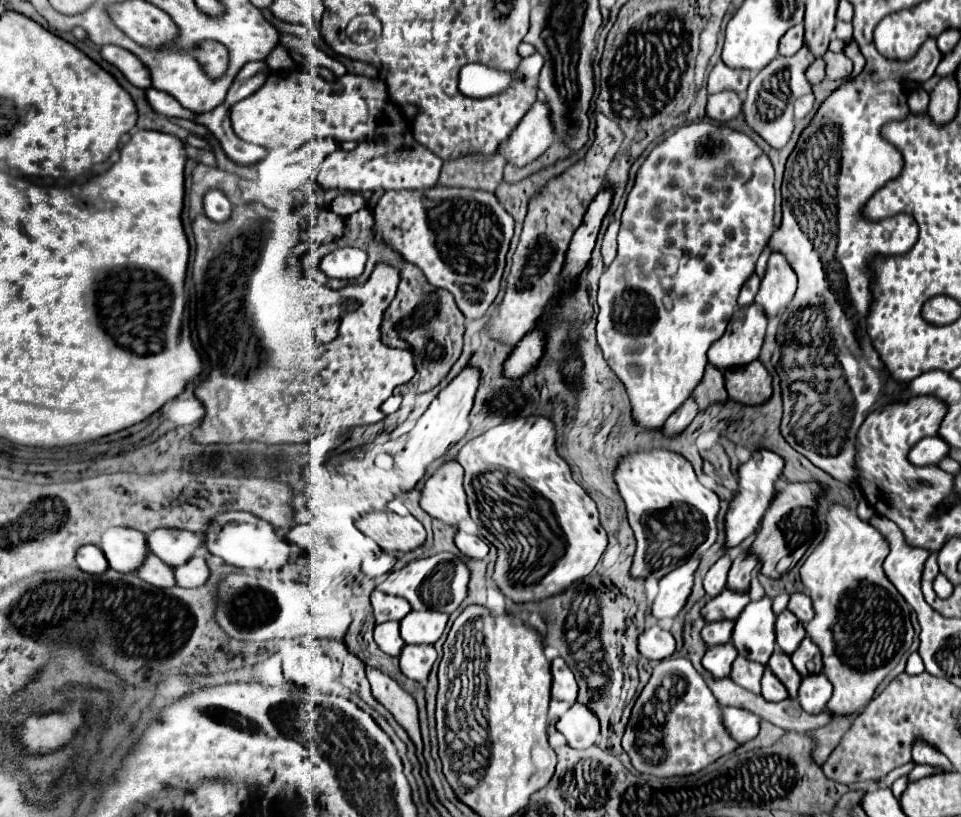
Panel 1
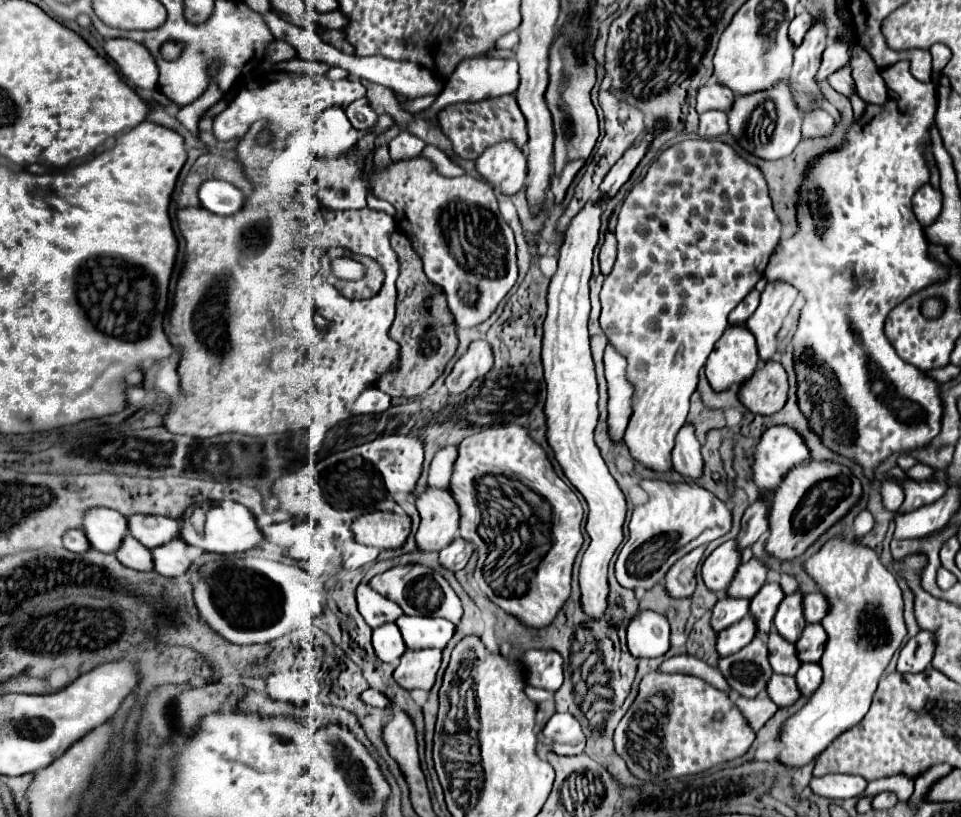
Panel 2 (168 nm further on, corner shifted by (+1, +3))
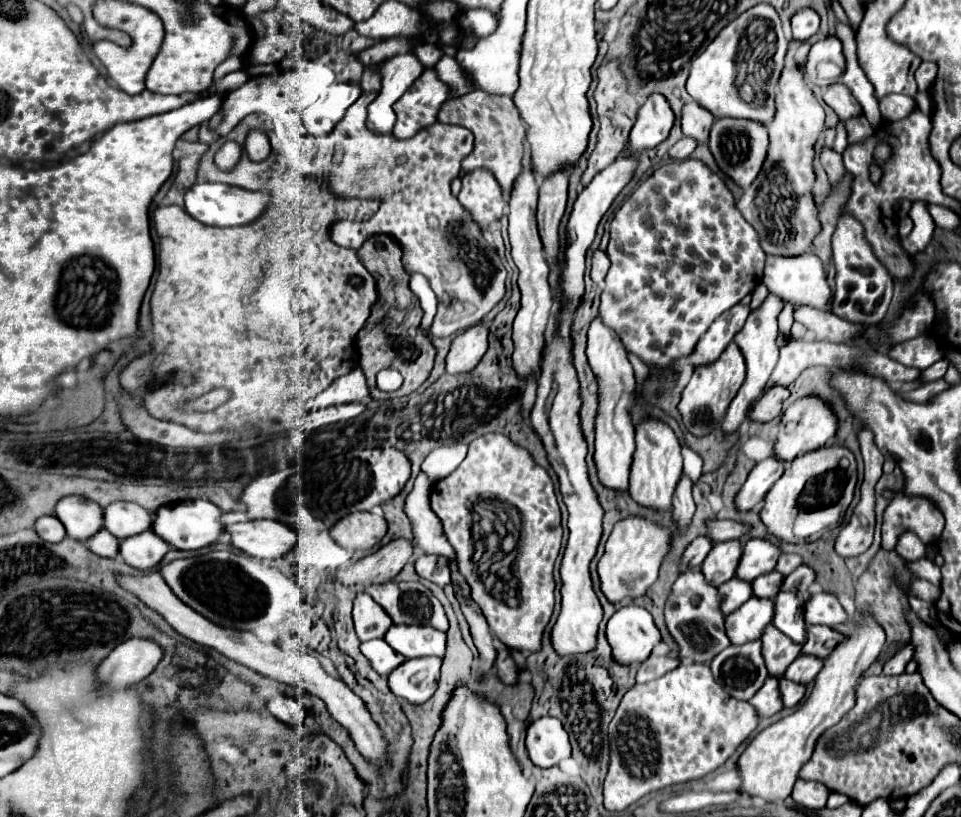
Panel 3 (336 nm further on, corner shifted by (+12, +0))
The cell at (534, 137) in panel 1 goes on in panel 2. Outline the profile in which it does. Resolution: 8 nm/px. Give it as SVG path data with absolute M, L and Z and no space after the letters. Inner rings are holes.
M500 141L476 159L476 169L488 183L494 183L506 195L512 195L524 187L528 157L524 157L524 149L516 149L514 141Z

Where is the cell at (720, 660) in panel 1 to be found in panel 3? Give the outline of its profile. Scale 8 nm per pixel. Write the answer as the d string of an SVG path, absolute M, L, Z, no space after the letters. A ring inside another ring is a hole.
M749 598L741 608L727 616L725 628L731 644L745 644L761 638L765 626L773 620L773 600Z

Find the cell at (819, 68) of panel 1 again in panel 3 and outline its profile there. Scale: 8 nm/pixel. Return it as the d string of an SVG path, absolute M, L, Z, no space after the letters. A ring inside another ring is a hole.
M831 36L831 38L825 38L825 40L817 42L817 44L813 44L813 46L811 46L811 52L809 52L809 58L807 58L807 64L805 64L807 78L809 78L813 84L829 86L831 82L837 82L837 80L823 80L823 78L819 78L817 66L819 66L821 62L833 62L835 66L839 66L841 70L845 70L845 56L843 56L839 38Z

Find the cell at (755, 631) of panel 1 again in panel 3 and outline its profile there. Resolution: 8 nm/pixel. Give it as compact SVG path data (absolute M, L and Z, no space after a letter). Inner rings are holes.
M773 570L773 572L753 580L753 594L761 596L761 598L775 598L781 584L783 584L783 574Z

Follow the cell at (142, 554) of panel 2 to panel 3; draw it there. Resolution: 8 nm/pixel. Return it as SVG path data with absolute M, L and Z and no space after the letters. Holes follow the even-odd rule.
M101 528L101 532L93 538L89 538L89 542L85 542L87 548L99 556L107 556L107 558L115 558L117 556L117 538L107 532L105 528Z

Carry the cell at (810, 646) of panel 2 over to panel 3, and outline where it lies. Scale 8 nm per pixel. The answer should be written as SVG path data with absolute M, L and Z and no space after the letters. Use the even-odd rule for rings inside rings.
M809 626L807 628L807 642L803 644L803 652L813 654L817 658L827 658L843 638L845 638L845 634L837 632L835 628Z

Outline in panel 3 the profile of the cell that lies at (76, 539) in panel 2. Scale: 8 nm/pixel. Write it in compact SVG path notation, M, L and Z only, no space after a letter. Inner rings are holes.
M41 516L41 518L37 518L35 530L45 542L59 542L59 540L65 538L65 528L55 516Z

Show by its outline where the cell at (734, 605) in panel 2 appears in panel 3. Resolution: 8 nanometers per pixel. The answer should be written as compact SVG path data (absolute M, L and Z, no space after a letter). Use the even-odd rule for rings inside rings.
M733 578L725 584L719 586L719 596L721 596L721 610L725 614L731 614L733 610L737 610L743 602L747 602L753 596L753 588L751 582L745 582L741 578Z

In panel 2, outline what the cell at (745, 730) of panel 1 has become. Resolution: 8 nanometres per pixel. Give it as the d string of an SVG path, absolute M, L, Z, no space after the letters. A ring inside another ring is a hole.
M738 697L734 703L738 705L740 713L744 713L744 717L748 717L748 725L752 725L752 731L756 731L756 733L778 711L778 705L774 705L768 697L754 697L754 699Z

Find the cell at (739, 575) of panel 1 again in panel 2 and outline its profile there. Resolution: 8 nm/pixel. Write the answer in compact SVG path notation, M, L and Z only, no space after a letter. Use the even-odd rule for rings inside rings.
M758 499L756 503L752 503L744 517L742 517L742 529L740 529L740 535L736 537L736 543L738 543L738 549L744 551L746 547L752 547L768 529L768 503L764 499Z

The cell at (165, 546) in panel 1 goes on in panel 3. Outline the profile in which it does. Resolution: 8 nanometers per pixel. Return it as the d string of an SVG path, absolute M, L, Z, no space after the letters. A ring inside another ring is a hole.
M113 502L103 510L103 526L115 538L127 538L151 530L151 522L149 512L133 502Z

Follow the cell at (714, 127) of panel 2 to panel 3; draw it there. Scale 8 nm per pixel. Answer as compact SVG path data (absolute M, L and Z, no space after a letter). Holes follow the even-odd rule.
M681 138L671 150L669 150L669 158L673 160L685 160L691 156L691 152L697 148L697 142L693 138Z

